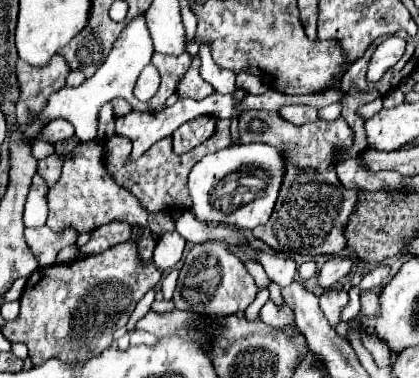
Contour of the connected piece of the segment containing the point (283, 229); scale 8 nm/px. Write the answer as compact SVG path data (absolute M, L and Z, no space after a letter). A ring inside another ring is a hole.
M255 110L253 114L249 114L249 124L239 124L239 136L241 136L241 144L247 142L265 142L271 146L285 146L289 150L287 154L287 174L283 180L283 190L279 192L275 210L271 214L271 220L259 228L253 228L253 236L257 240L263 240L267 246L271 246L277 252L289 254L289 252L301 252L301 254L311 254L311 256L333 256L345 250L345 238L343 238L343 226L347 224L347 218L351 216L351 210L355 208L357 202L357 192L355 190L347 190L343 188L343 184L339 184L337 174L335 174L335 150L337 148L347 148L353 142L353 132L347 126L347 122L343 118L337 118L333 122L325 122L325 120L317 120L317 122L309 122L303 126L293 126L289 122L283 122L277 112L265 112L265 110ZM259 118L263 120L263 130L261 132L251 132L249 124Z

